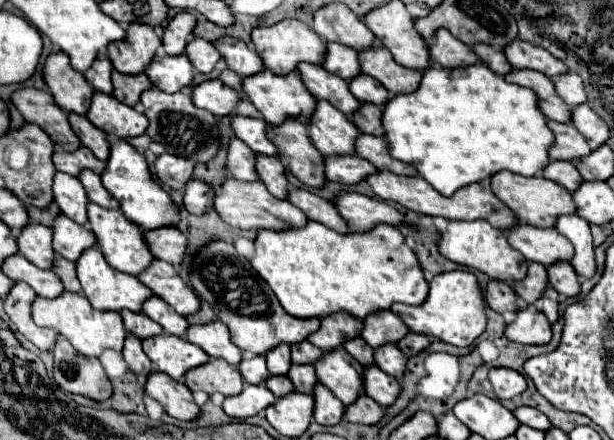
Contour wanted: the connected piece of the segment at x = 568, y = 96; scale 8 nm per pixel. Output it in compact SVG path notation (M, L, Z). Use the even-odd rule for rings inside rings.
M567 71L565 75L559 75L557 79L553 79L553 85L555 85L555 91L557 95L569 105L569 107L577 107L581 103L587 101L587 93L585 93L585 87L583 87L583 81L577 73L571 73Z

